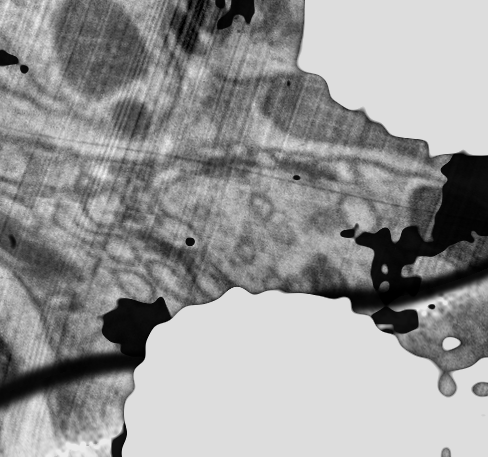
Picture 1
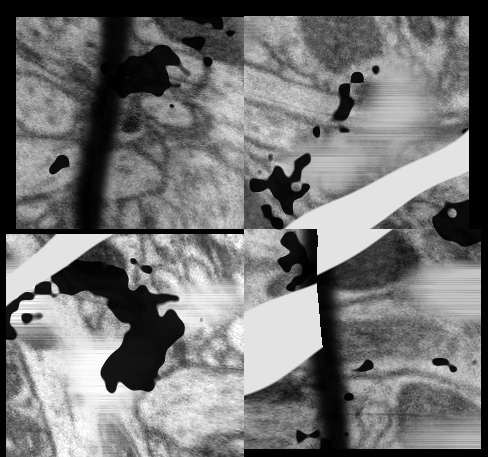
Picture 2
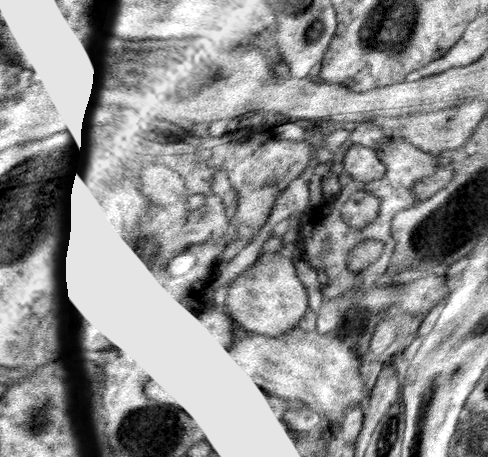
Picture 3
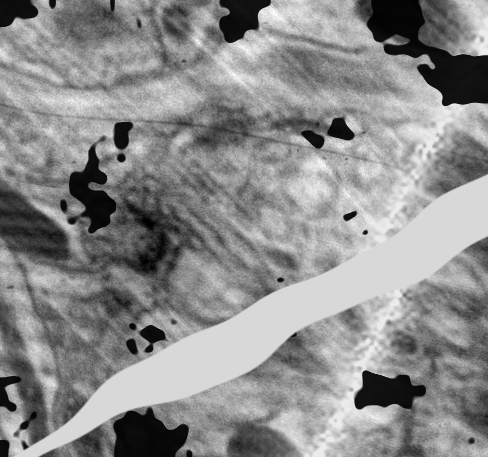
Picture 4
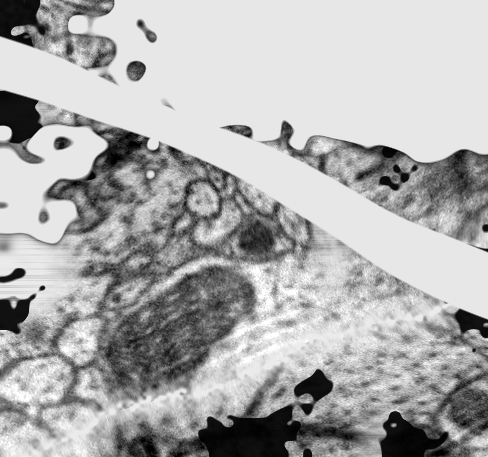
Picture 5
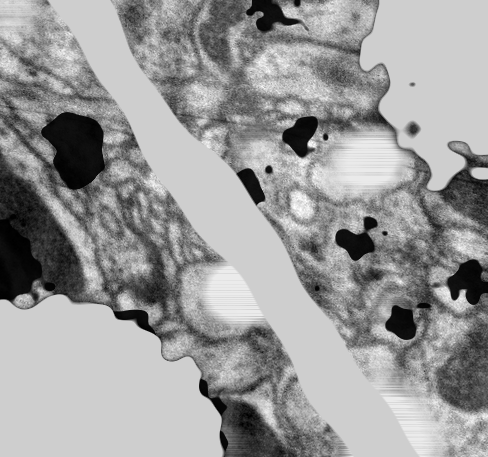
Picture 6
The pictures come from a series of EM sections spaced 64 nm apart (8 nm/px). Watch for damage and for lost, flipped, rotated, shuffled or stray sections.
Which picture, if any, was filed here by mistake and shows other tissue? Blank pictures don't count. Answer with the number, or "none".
5

